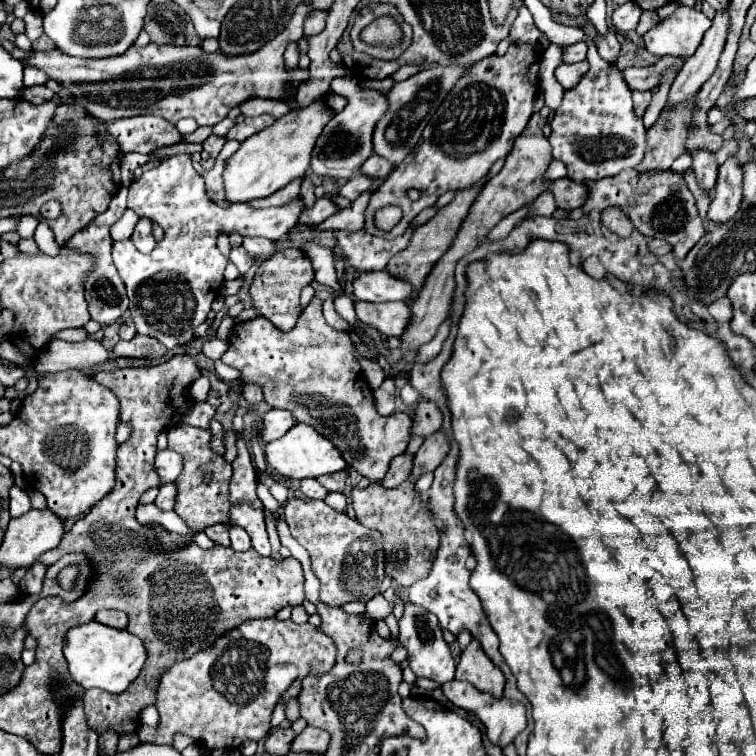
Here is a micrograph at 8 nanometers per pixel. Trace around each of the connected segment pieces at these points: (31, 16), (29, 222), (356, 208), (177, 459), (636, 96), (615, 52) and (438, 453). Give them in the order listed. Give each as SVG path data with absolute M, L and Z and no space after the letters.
M30 11L30 13L24 17L24 23L26 23L26 37L28 37L32 43L36 43L36 39L40 39L42 33L44 33L40 13Z
M18 217L16 219L16 233L20 237L32 237L36 225L38 225L36 217Z
M370 193L360 195L350 207L340 209L332 217L328 217L324 223L314 225L312 231L322 233L322 231L330 231L330 229L362 229L364 227L364 215L360 215L360 207L366 207L368 199L370 199Z
M158 449L156 451L156 471L164 483L172 483L182 473L182 455L174 453L172 449Z
M632 91L632 99L634 99L634 113L636 115L644 115L650 99L652 99L654 91Z
M608 31L608 35L604 37L596 37L596 47L598 47L598 53L604 61L608 63L616 63L618 55L620 55L620 45L616 41L616 33L614 31Z
M442 431L424 439L422 447L414 455L414 465L410 471L412 479L420 479L424 473L432 473L448 453L448 441Z

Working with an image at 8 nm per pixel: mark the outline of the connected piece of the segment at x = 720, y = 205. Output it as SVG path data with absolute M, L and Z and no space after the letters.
M730 155L726 163L720 165L718 183L714 187L714 199L708 209L708 219L724 223L734 217L743 199L743 170L736 155Z

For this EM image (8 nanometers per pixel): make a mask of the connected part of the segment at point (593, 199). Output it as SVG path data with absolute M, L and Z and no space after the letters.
M626 169L624 173L618 173L614 177L606 177L590 185L590 197L584 203L584 213L590 213L592 209L606 209L606 207L620 207L630 219L632 225L646 237L660 237L664 241L670 241L674 247L672 253L676 259L684 259L686 253L700 241L700 237L706 233L702 219L696 209L694 195L690 193L684 175L676 171L646 171L638 173L636 169Z

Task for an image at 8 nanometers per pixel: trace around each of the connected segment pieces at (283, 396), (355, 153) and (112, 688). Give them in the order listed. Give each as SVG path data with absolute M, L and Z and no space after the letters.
M312 297L312 301L304 307L298 323L292 331L282 333L268 319L256 317L244 321L234 327L228 343L228 351L222 355L222 361L240 371L240 379L244 383L258 383L264 391L264 401L274 409L286 409L294 415L298 423L306 423L314 427L322 437L332 441L336 449L342 453L348 467L354 467L360 475L368 477L370 483L376 483L388 471L390 459L404 453L410 441L410 425L412 417L408 413L392 413L382 417L376 413L372 389L362 377L360 365L354 359L354 343L350 341L346 331L332 329L322 315L322 299Z
M336 77L332 81L332 91L346 97L348 103L340 113L334 113L332 119L326 123L312 151L310 167L316 175L348 181L352 173L360 169L362 163L374 153L372 133L374 133L374 125L384 117L388 109L388 97L376 89L362 89L352 77Z
M90 621L84 625L76 625L74 629L70 629L70 633L66 633L64 657L72 679L80 687L84 689L98 687L108 693L122 693L138 677L146 661L146 649L136 635L102 625L98 621Z

